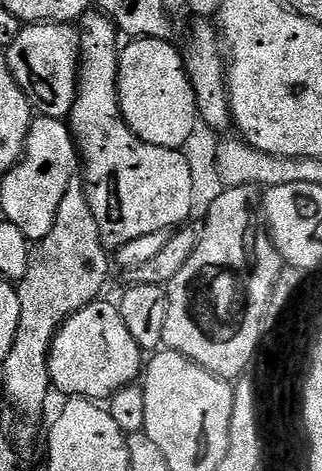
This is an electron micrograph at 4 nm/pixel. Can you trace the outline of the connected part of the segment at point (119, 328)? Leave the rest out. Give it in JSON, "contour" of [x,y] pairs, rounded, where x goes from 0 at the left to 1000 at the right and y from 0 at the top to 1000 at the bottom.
{"contour":[[[320,639],[280,641],[224,667],[171,709],[152,747],[152,798],[161,822],[196,841],[332,849],[376,824],[410,817],[447,783],[447,745],[401,713],[366,648]]]}

